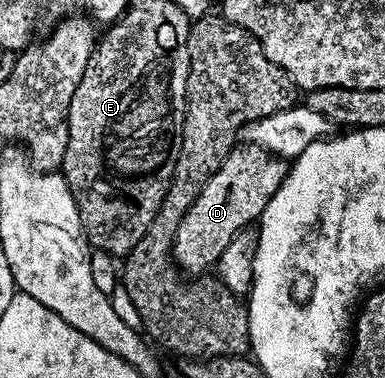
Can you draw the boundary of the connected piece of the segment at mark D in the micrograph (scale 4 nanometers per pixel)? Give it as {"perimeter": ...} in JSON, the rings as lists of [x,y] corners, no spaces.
{"perimeter":[[[244,143],[241,146],[241,149],[240,146],[233,148],[213,168],[217,169],[213,171],[212,178],[201,184],[198,199],[194,199],[194,203],[184,212],[172,244],[172,260],[181,274],[207,274],[226,251],[231,237],[259,218],[266,203],[288,177],[290,165],[285,158],[259,145]]]}

